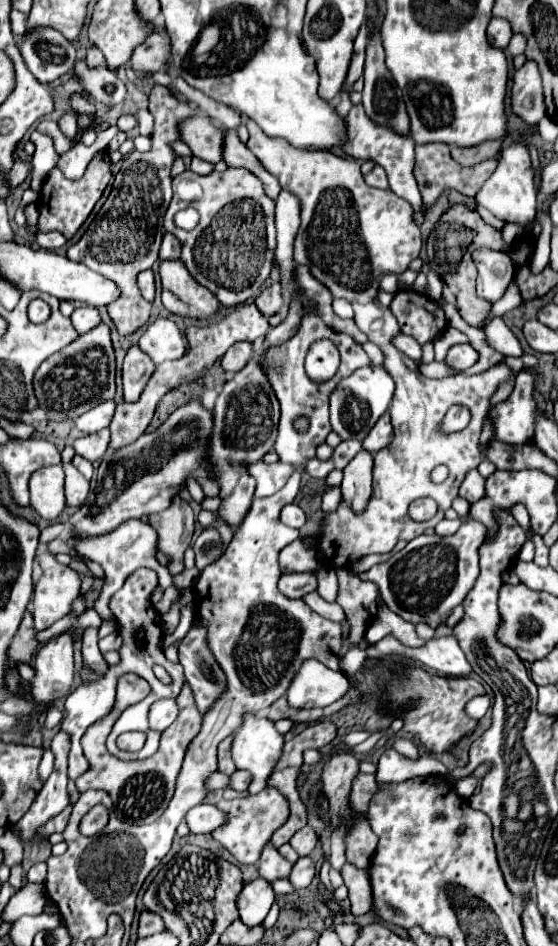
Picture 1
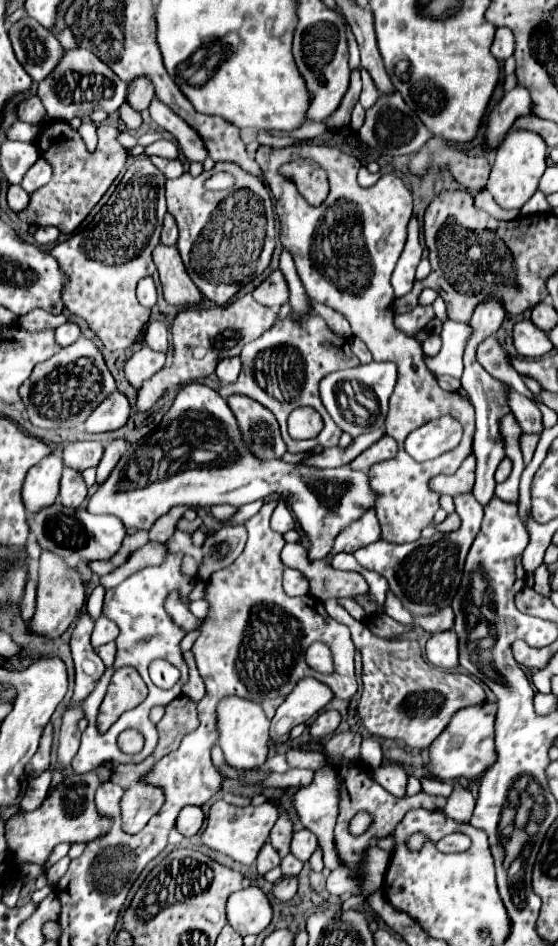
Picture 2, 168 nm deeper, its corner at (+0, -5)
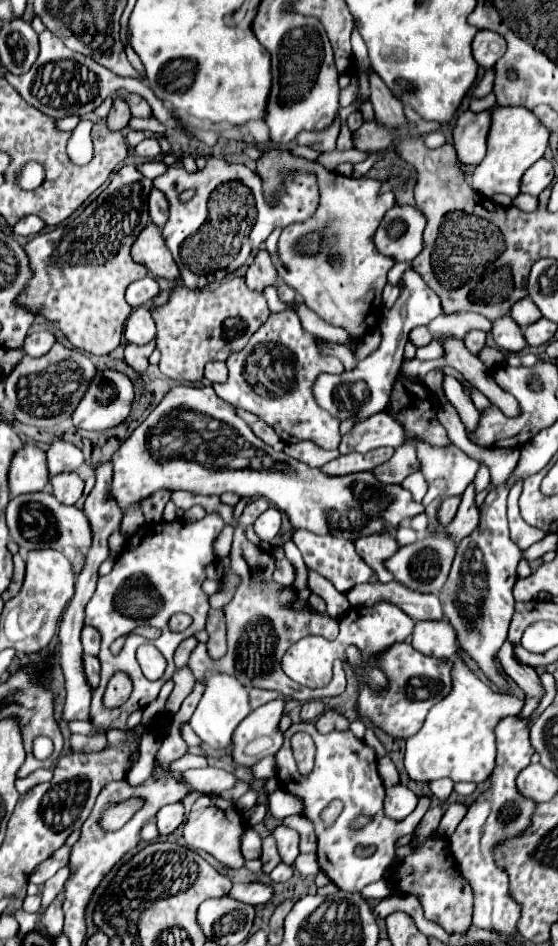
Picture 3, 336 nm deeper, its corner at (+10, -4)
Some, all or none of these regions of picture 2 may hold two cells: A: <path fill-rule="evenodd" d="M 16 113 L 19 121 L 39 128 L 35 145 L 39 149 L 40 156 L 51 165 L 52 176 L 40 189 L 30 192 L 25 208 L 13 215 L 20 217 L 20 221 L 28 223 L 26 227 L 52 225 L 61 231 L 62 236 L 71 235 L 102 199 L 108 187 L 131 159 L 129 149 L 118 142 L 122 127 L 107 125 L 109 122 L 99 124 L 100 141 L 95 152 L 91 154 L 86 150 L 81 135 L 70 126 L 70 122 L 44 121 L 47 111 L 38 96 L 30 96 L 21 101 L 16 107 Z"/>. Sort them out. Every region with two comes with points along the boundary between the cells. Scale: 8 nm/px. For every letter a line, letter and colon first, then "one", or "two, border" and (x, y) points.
A: one

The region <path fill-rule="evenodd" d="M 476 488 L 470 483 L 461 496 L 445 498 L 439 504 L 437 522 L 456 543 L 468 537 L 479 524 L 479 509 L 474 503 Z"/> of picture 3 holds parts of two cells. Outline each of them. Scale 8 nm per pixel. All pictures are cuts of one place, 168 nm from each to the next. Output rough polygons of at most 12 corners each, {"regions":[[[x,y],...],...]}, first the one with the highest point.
{"regions":[[[475,485],[461,495],[456,516],[442,528],[456,543],[479,524]],[[461,496],[441,501],[437,513],[440,528],[457,514]]]}

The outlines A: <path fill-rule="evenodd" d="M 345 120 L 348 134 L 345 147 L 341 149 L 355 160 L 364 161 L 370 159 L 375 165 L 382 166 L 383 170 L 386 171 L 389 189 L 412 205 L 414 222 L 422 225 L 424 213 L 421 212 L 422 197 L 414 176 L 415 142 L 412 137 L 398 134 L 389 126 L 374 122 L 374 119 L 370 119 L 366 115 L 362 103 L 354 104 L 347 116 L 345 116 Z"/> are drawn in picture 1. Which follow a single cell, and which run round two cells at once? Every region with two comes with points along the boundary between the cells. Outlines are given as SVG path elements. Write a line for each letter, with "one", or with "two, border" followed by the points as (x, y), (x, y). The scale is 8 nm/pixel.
A: one

